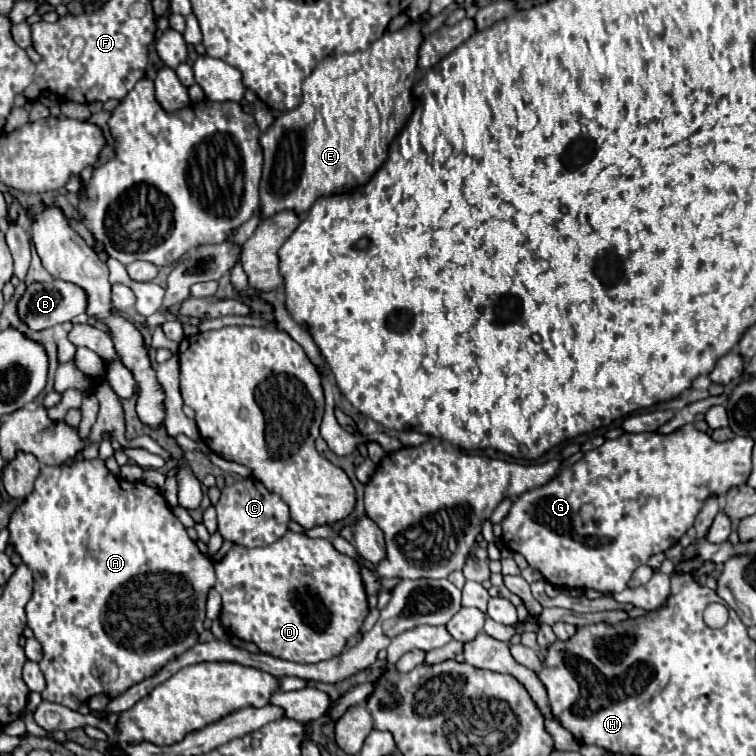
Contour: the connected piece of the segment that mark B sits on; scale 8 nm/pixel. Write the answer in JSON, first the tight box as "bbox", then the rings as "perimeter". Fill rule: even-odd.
{"bbox":[17,279,87,331],"perimeter":[[[53,279],[49,283],[35,281],[21,295],[21,299],[17,303],[17,315],[29,329],[43,331],[43,329],[49,329],[53,325],[71,321],[73,317],[85,313],[85,307],[87,307],[87,295],[81,287],[67,283],[67,281],[61,281],[61,279]]]}

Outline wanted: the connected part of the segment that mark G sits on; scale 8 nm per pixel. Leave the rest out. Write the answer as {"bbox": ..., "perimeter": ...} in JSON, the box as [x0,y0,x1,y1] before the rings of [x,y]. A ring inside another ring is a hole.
{"bbox":[501,425,751,593],"perimeter":[[[683,425],[669,435],[623,433],[585,453],[571,467],[561,469],[553,481],[517,497],[501,521],[501,539],[511,551],[521,553],[527,563],[557,589],[619,593],[627,587],[627,581],[639,565],[645,565],[651,555],[667,551],[685,535],[709,495],[717,493],[721,497],[721,493],[727,493],[731,487],[745,485],[751,473],[751,449],[751,437],[717,443],[693,425]]]}

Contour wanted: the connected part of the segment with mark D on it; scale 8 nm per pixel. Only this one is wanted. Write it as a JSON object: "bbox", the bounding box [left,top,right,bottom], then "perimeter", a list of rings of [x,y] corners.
{"bbox":[215,531,369,663],"perimeter":[[[287,531],[285,537],[267,547],[245,549],[235,545],[223,559],[215,563],[215,569],[215,589],[223,599],[219,617],[223,629],[231,637],[255,643],[263,653],[279,659],[295,663],[319,663],[337,657],[345,649],[347,639],[359,631],[369,613],[367,595],[361,581],[361,565],[355,559],[339,553],[329,539],[311,539],[305,533]]]}

